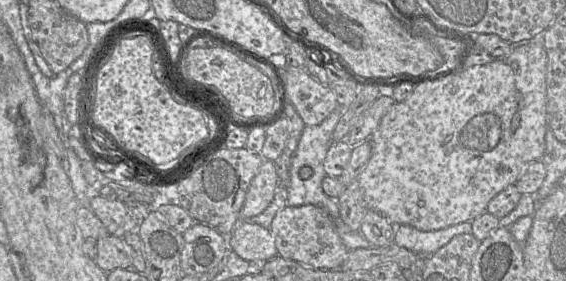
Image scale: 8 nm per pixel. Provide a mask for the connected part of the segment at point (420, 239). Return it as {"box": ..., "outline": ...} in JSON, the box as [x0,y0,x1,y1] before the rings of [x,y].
{"box":[394,222,472,257],"outline":[[[463,222],[436,231],[420,231],[410,225],[396,225],[394,243],[420,257],[429,257],[455,236],[472,234],[472,223]]]}

